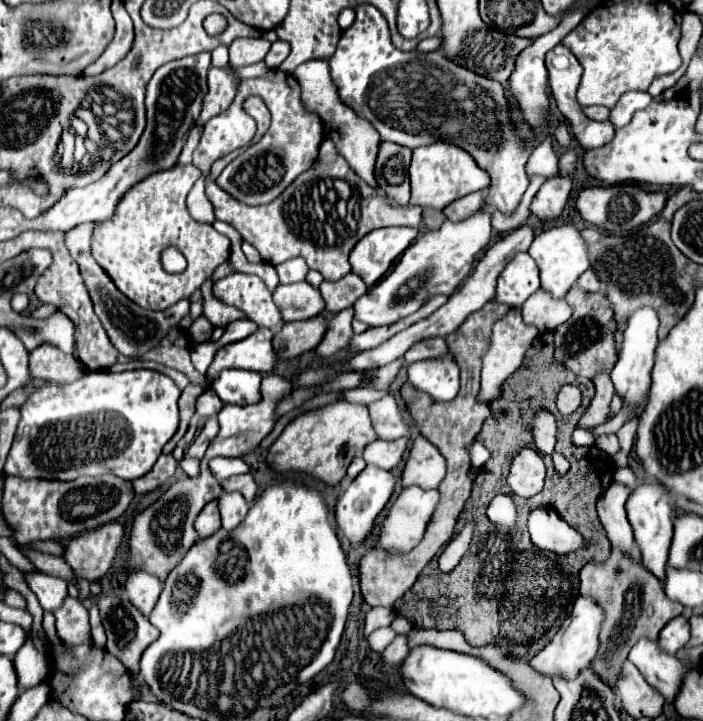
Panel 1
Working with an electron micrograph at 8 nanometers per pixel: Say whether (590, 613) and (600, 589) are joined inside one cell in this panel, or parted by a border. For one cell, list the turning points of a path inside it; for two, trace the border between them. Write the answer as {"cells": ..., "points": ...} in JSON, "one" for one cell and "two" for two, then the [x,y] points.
{"cells":"two","points":[[580,592],[595,597],[599,602],[600,608],[604,609],[604,623],[600,630],[599,652],[596,654],[595,659],[593,659],[592,667]]}

